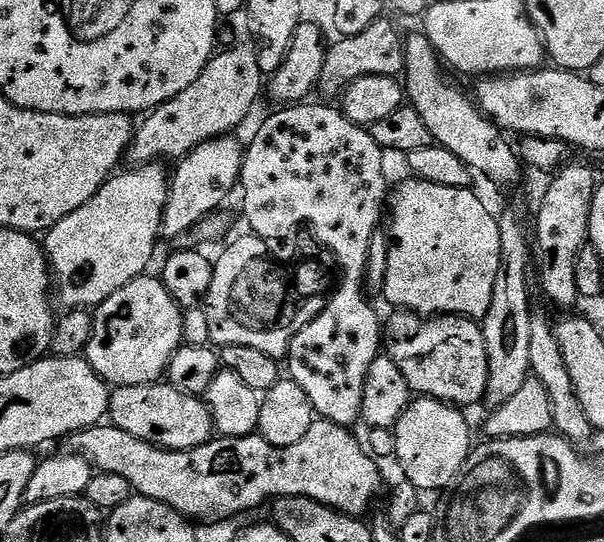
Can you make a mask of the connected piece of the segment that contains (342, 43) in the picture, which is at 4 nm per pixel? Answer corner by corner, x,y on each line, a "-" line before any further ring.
388,17
378,19
364,31
364,33
356,36
345,36
339,38
338,43
334,42
327,48
324,61
324,68
321,74
319,90
324,91
328,95
339,96
352,81
358,80
360,77
386,75
396,77
405,72
406,51
405,38
403,32
390,21

